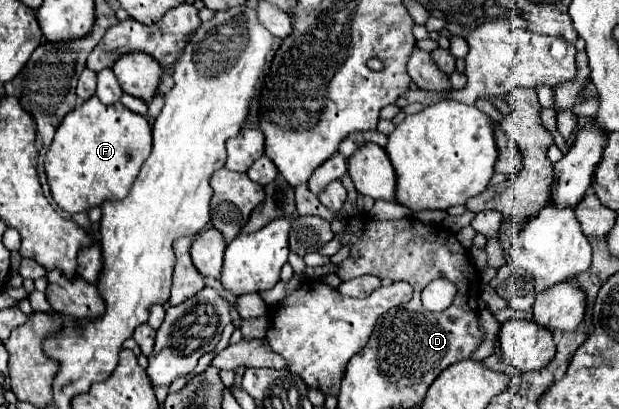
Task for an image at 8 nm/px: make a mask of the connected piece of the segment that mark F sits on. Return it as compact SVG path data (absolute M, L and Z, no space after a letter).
M98 96L74 108L58 126L46 154L46 176L54 202L64 212L88 212L106 200L124 198L152 148L150 124L142 114L116 102L104 106Z

